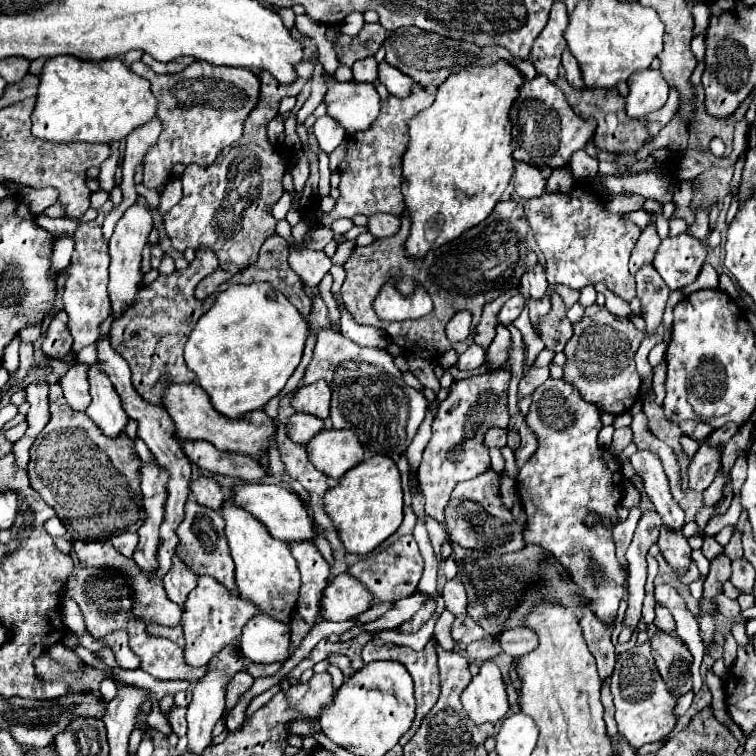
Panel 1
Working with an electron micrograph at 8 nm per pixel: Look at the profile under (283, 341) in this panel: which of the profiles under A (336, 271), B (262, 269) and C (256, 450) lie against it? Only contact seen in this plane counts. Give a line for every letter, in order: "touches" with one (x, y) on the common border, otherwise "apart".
A: apart
B: touches (277, 291)
C: touches (217, 410)

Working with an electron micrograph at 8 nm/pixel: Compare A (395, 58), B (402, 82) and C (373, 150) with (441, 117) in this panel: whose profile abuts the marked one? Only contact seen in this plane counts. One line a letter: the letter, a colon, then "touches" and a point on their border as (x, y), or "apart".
A: touches (484, 65)
B: apart
C: touches (406, 149)

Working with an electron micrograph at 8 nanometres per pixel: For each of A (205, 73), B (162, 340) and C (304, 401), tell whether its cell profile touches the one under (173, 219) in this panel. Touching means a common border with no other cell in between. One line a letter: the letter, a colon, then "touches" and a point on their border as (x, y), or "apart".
A: touches (239, 138)
B: touches (208, 275)
C: apart

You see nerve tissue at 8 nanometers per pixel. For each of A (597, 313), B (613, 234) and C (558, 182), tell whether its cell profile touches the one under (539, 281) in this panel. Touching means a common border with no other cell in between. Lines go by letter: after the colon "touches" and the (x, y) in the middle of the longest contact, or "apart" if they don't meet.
A: apart
B: touches (545, 275)
C: apart

